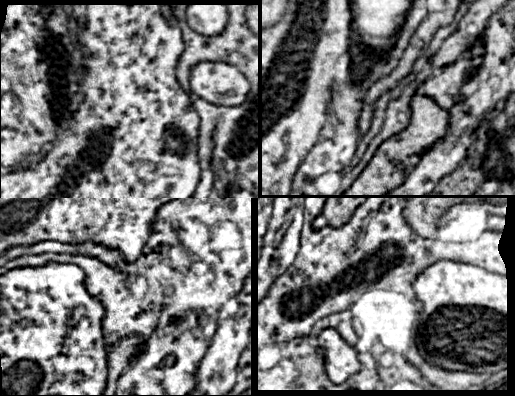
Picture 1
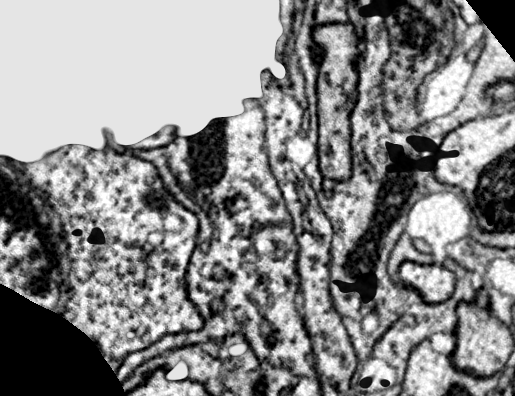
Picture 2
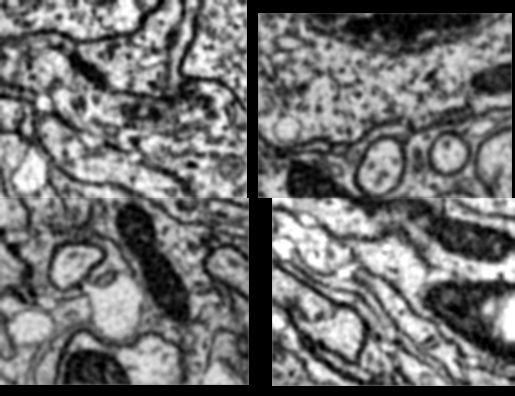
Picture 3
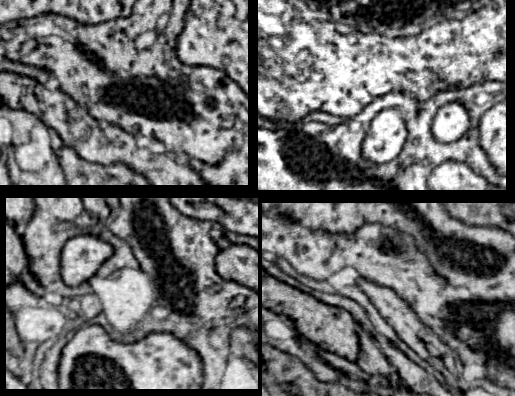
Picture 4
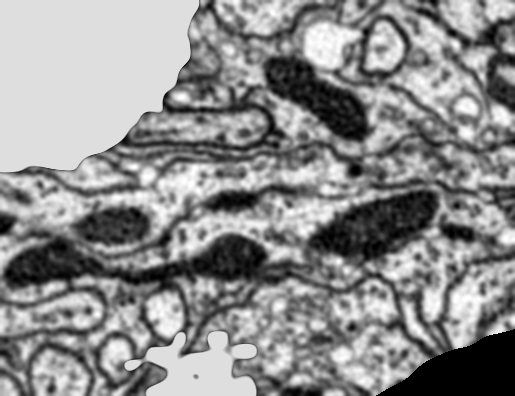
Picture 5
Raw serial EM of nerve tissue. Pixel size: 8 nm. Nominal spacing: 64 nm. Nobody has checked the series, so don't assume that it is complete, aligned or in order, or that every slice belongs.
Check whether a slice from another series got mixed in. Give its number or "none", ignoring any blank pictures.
none

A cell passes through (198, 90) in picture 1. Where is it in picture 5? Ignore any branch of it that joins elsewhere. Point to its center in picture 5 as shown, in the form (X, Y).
(164, 311)

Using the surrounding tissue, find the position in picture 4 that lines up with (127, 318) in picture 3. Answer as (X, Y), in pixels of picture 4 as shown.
(138, 322)

